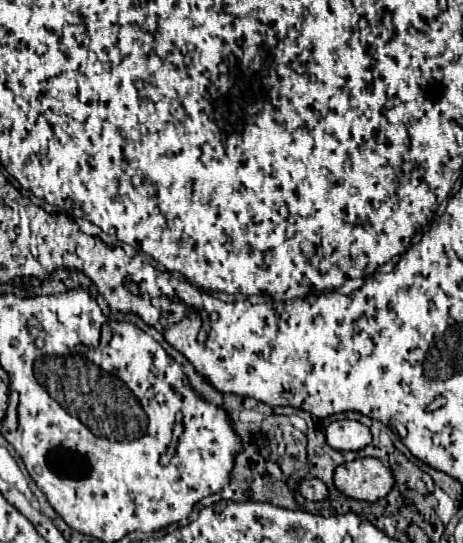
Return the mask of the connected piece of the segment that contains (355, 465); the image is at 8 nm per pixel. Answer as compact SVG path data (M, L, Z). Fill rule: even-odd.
M362 457L348 465L338 465L334 485L340 493L360 501L378 501L388 495L394 485L392 471L374 457Z

